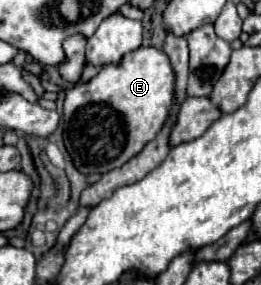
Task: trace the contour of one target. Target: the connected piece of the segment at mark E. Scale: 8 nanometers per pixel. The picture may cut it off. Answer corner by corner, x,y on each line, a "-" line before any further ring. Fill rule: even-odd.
138,47
118,63
104,69
90,81
66,91
64,101
64,143
76,169
98,177
122,167
144,149
164,127
174,107
174,69
168,55
156,47

